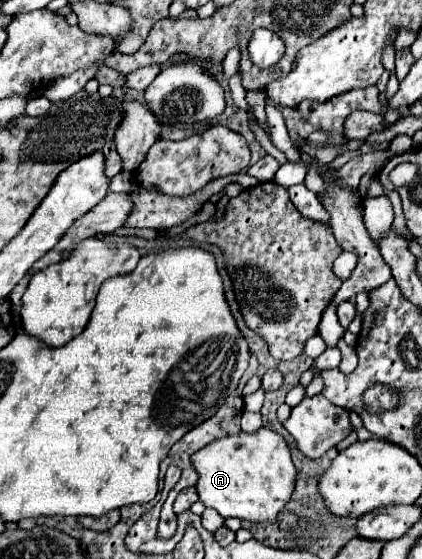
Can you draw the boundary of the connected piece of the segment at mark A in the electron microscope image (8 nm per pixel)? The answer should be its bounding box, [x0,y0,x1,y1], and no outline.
[192,429,296,523]

